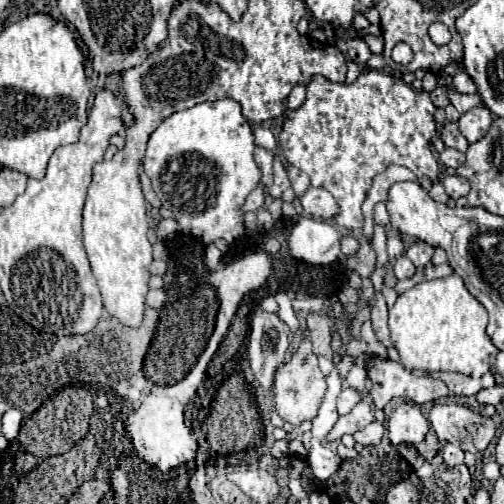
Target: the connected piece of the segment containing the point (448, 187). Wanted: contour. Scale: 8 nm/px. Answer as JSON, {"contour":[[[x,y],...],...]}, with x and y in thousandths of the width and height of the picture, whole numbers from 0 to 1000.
{"contour":[[[907,345],[883,349],[883,353],[879,353],[879,373],[883,373],[883,381],[887,381],[899,397],[907,397],[907,393],[915,393],[915,389],[927,389],[931,377],[935,377],[931,361],[927,361],[919,349],[907,349]]]}

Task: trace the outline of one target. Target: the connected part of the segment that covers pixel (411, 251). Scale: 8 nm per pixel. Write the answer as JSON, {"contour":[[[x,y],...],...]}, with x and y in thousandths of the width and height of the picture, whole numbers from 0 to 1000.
{"contour":[[[819,480],[819,484],[808,492],[804,508],[808,508],[827,532],[839,532],[843,524],[855,520],[859,492],[855,492],[851,484],[843,484],[843,480]]]}

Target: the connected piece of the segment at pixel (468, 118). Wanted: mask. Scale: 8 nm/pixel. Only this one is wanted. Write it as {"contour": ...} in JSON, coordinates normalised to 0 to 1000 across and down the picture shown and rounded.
{"contour":[[[946,210],[946,214],[935,214],[931,222],[923,222],[915,234],[911,234],[911,258],[915,266],[927,274],[931,286],[942,286],[950,282],[966,258],[974,254],[978,246],[978,230],[974,222],[962,214],[962,210]]]}

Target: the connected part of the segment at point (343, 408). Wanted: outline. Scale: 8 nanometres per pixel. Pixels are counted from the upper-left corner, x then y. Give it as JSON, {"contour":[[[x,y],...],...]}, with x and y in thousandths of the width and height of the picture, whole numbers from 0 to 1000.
{"contour":[[[685,770],[685,774],[673,782],[673,790],[669,790],[669,817],[673,817],[673,821],[696,817],[696,810],[700,810],[712,794],[716,794],[716,782],[712,782],[708,774]]]}

